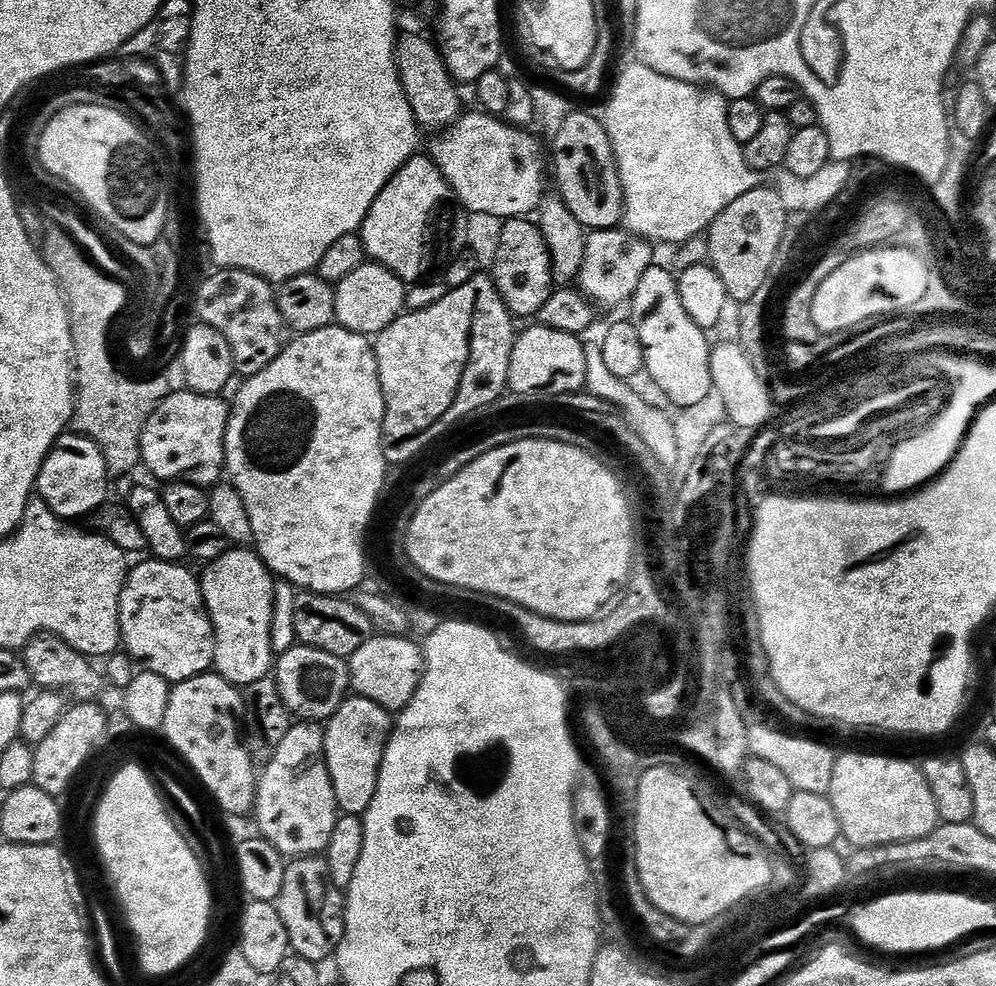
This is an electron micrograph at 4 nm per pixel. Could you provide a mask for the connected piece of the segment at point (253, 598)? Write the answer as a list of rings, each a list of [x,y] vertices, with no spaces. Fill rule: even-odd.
[[[244,546],[229,547],[222,558],[207,565],[199,577],[204,604],[208,607],[208,616],[212,620],[212,629],[216,631],[216,649],[214,650],[215,675],[226,678],[226,682],[244,690],[259,680],[267,680],[274,672],[274,653],[270,642],[272,629],[272,611],[277,581],[259,555]]]

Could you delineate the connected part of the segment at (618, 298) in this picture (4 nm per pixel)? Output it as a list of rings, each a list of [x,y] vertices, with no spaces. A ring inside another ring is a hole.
[[[602,228],[589,231],[578,277],[579,291],[601,309],[616,308],[619,304],[627,305],[638,290],[638,282],[642,282],[642,274],[653,267],[652,251],[654,248],[649,241],[642,240],[627,230]]]

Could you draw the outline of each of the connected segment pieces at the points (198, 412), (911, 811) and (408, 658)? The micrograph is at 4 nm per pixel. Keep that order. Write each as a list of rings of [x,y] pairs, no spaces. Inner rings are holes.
[[[191,390],[170,394],[153,410],[142,430],[143,467],[148,467],[160,482],[193,484],[205,490],[221,483],[226,472],[224,439],[229,411],[229,401],[220,396],[203,396]]]
[[[848,752],[837,755],[834,778],[830,778],[830,790],[826,793],[837,812],[841,833],[844,833],[857,849],[877,848],[883,844],[898,844],[905,840],[921,839],[930,835],[941,823],[934,794],[926,786],[926,778],[919,767],[896,756],[867,756],[864,752]]]
[[[374,634],[350,657],[350,688],[370,702],[378,702],[390,714],[399,714],[414,698],[424,677],[424,649],[408,636]]]

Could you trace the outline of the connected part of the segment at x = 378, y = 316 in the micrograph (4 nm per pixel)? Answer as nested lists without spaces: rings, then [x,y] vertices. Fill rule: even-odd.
[[[365,262],[352,274],[346,274],[336,289],[335,323],[359,336],[374,338],[386,326],[390,326],[405,311],[404,293],[406,285],[393,272],[375,262]]]

